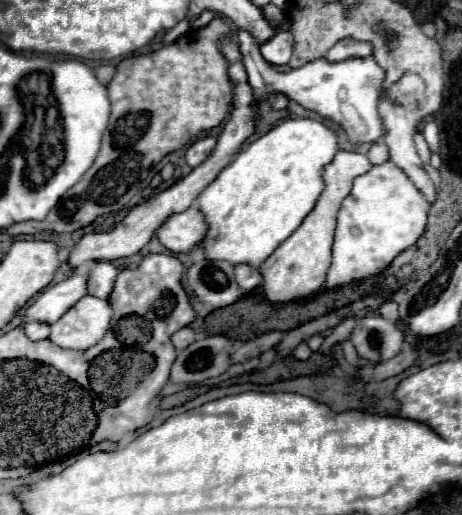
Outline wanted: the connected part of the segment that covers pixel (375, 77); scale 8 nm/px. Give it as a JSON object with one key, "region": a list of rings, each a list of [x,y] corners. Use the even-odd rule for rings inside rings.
{"region":[[[238,29],[238,47],[256,103],[264,101],[268,95],[286,93],[288,99],[294,99],[302,107],[340,123],[352,143],[376,141],[386,133],[376,111],[376,103],[382,93],[384,71],[382,67],[378,67],[372,55],[366,59],[346,59],[342,63],[328,63],[326,59],[316,59],[300,69],[280,73],[262,57],[258,41],[244,29]]]}

